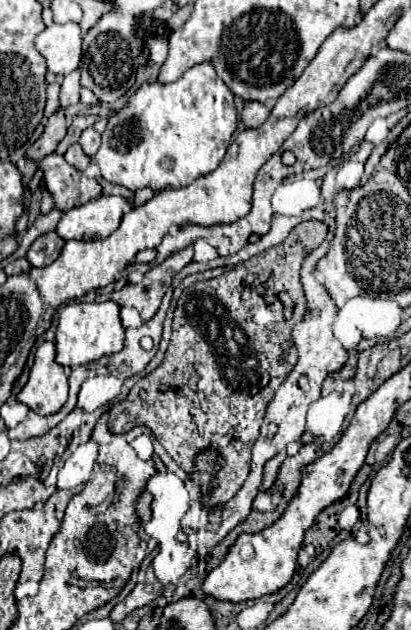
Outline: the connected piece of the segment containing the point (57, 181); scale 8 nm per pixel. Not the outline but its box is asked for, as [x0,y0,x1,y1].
[39,154,101,210]

